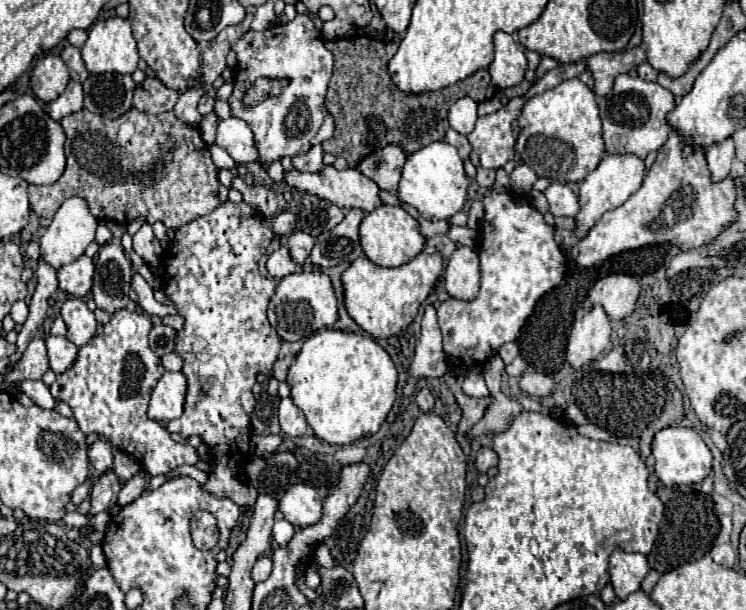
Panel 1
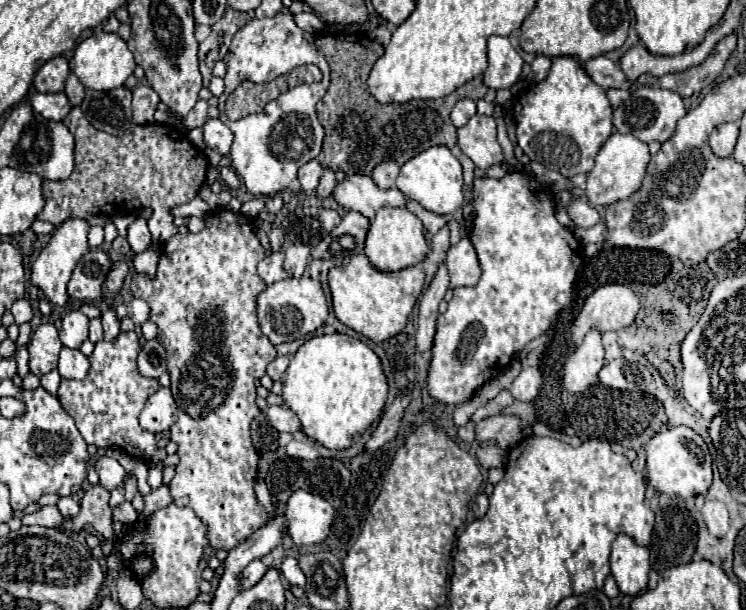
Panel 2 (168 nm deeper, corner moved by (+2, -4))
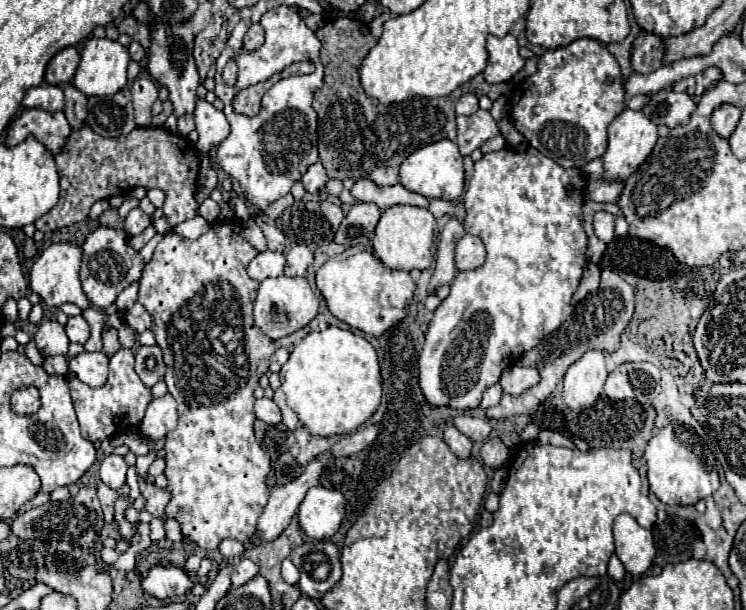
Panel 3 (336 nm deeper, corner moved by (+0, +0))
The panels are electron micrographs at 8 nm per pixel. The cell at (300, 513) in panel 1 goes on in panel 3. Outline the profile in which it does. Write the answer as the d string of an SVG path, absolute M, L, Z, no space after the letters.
M314 486L306 492L298 508L298 524L314 540L330 540L338 530L346 510L346 500L338 490Z

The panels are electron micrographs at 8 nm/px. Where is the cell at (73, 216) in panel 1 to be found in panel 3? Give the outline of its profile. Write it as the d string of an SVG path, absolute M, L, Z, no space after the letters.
M58 242L50 244L32 264L30 268L30 288L36 292L46 306L62 306L66 302L76 304L78 308L88 308L90 302L86 294L82 292L80 280L78 280L78 270L80 270L80 258L82 258L82 248L76 242Z

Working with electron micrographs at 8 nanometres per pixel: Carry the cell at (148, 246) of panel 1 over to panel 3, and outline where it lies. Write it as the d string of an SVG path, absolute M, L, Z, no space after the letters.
M140 208L130 210L128 218L124 220L126 234L130 234L130 236L138 236L138 234L142 234L142 232L144 232L148 226L152 226L152 224L154 224L154 220L158 220L160 216L162 216L162 212L160 212L160 210L156 210L156 212L154 212L154 216L144 214Z

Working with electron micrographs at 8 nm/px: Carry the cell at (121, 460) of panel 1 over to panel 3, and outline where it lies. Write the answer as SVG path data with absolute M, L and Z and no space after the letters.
M98 482L97 484L97 494L102 504L102 510L104 510L104 522L110 524L112 522L112 516L114 516L114 502L122 496L128 494L128 486L120 488L120 490L112 490L110 486L106 486L104 482Z

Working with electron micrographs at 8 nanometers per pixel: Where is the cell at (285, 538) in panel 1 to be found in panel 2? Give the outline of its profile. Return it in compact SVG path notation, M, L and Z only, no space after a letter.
M286 556L284 562L282 562L282 566L280 566L280 570L282 570L284 578L286 578L292 586L300 586L300 588L304 588L304 584L306 584L306 576L302 574L302 570L300 570L296 558Z

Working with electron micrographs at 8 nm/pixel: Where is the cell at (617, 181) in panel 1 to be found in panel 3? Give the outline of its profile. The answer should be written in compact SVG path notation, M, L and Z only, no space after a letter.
M624 110L608 126L608 148L602 156L602 160L604 160L602 180L604 182L616 182L616 180L626 182L638 170L638 166L650 156L656 140L658 140L658 136L656 136L656 124L654 122L650 122L642 112Z

